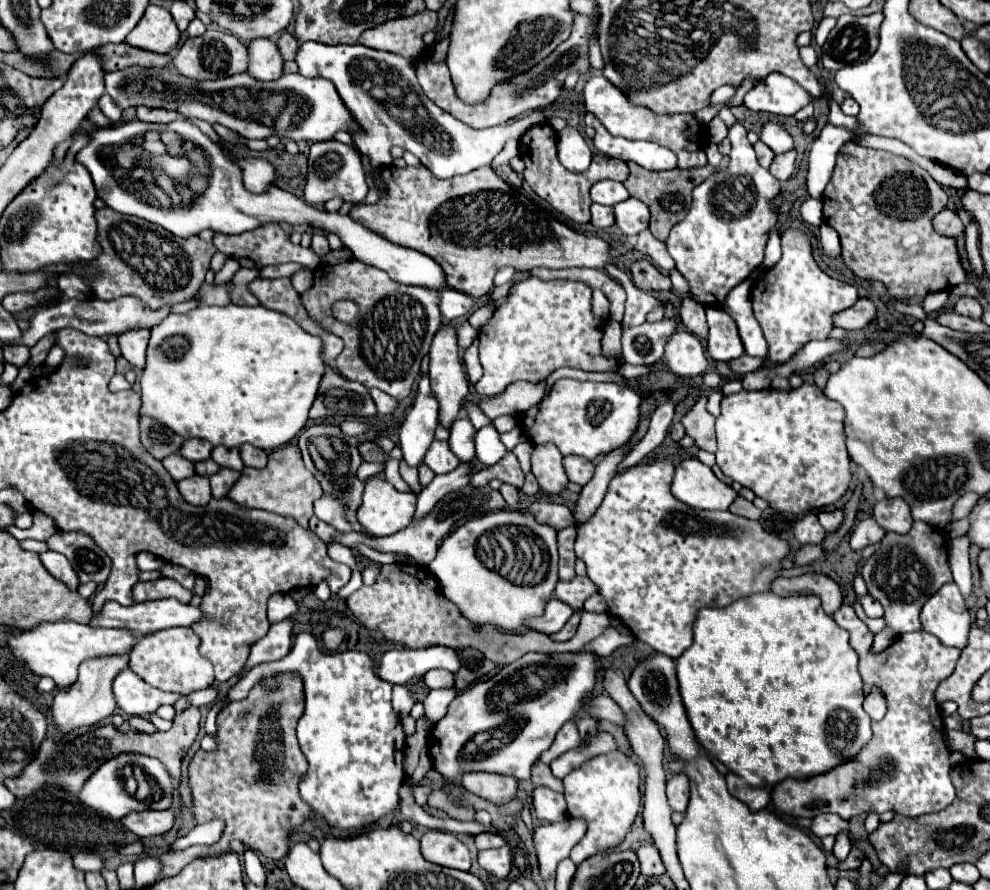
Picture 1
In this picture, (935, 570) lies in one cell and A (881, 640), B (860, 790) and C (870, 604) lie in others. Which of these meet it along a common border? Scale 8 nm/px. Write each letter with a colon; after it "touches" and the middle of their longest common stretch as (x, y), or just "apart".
A: touches (893, 630)
B: touches (910, 632)
C: touches (878, 601)

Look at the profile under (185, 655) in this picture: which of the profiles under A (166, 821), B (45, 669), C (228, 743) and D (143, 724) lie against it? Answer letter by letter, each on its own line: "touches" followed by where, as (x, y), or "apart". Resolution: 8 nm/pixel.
A: apart
B: touches (134, 645)
C: apart
D: apart

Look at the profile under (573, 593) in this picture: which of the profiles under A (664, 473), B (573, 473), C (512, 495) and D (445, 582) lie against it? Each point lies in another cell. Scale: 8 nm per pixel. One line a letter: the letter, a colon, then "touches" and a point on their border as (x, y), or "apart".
A: touches (592, 583)
B: apart
C: apart
D: touches (554, 588)

